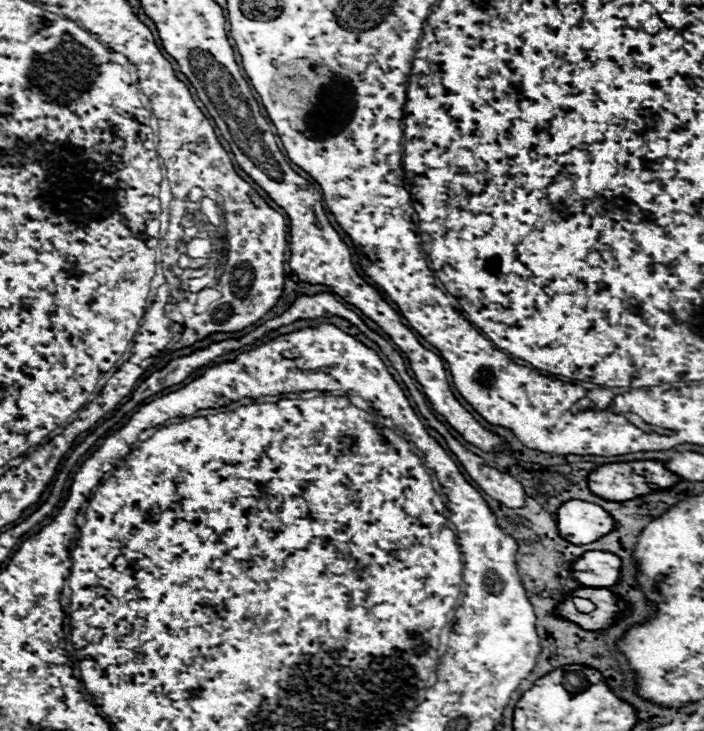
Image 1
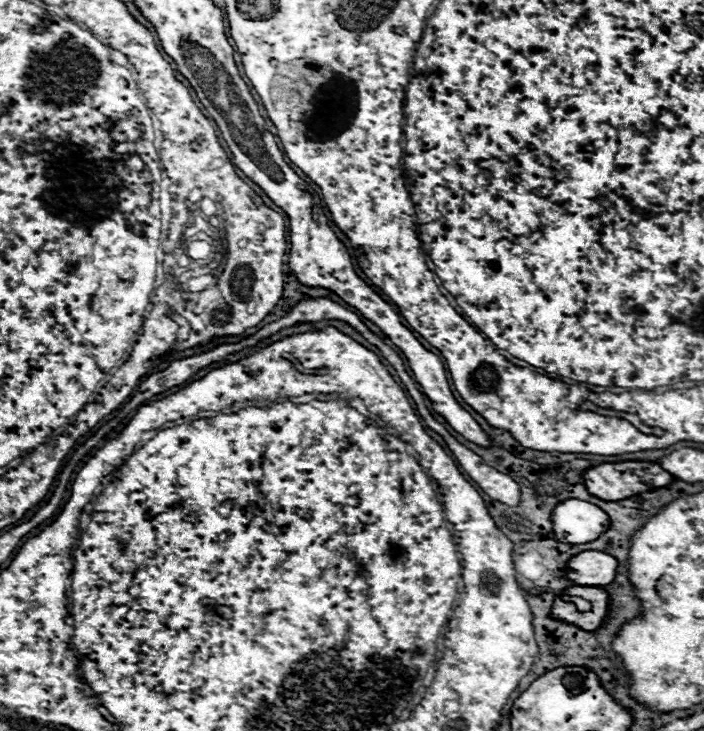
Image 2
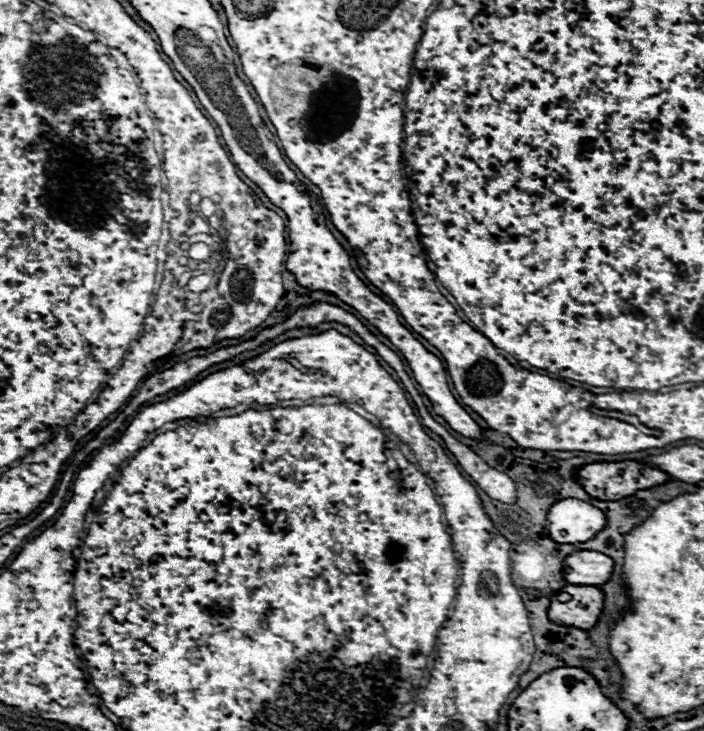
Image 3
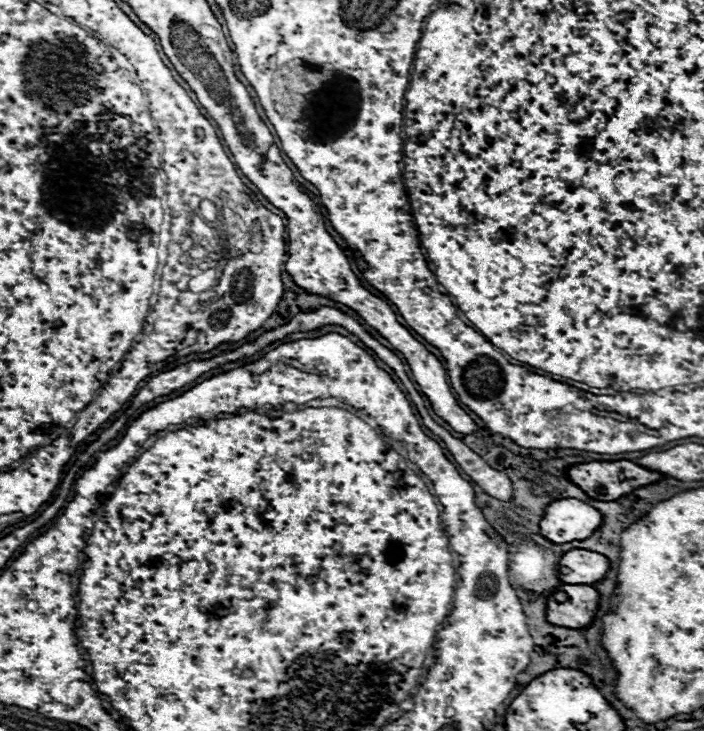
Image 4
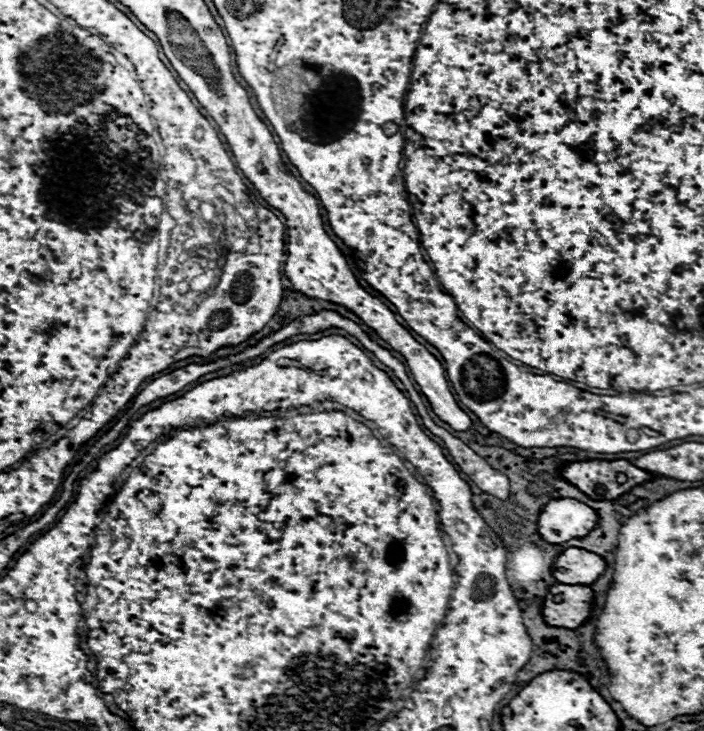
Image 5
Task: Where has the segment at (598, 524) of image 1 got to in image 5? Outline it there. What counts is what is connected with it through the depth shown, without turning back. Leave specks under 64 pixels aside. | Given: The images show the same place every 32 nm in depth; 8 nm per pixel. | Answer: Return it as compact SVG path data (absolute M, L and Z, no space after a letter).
M574 498L550 500L538 518L538 534L546 542L562 544L572 538L586 536L594 530L596 522L598 512Z

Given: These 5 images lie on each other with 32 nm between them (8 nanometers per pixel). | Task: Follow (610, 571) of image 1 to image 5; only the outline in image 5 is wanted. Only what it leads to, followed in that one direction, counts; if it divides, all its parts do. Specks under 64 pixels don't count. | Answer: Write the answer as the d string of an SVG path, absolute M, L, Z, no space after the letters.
M568 548L554 564L554 578L562 584L592 584L606 568L602 556L582 548Z

